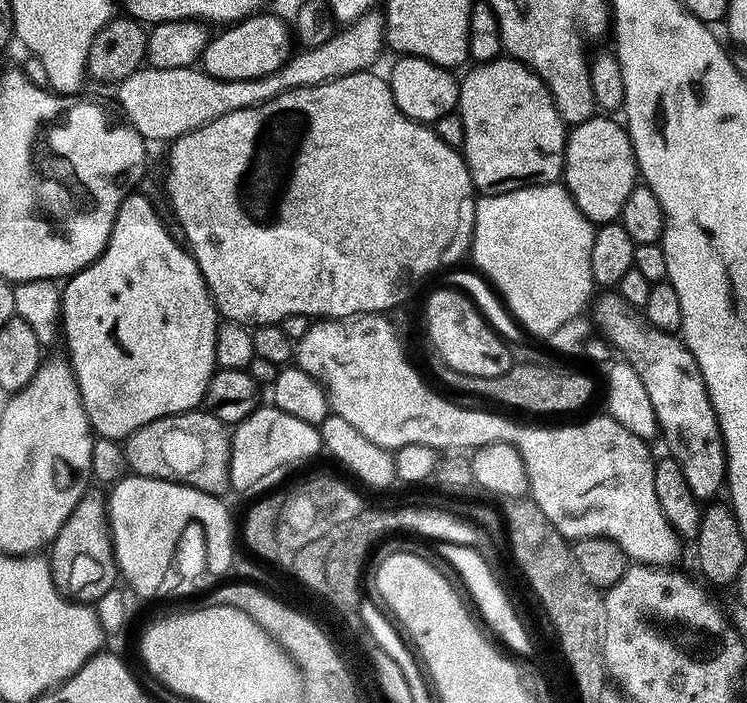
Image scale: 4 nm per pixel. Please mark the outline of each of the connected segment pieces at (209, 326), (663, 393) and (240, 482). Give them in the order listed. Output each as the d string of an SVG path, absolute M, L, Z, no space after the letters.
M125 195L124 201L120 203L120 209L108 239L108 247L104 249L104 253L90 266L86 266L80 272L75 272L72 276L67 277L66 283L63 285L62 340L68 343L69 357L67 356L67 359L72 365L88 421L92 423L92 431L97 437L123 442L136 430L158 418L176 416L180 412L191 412L204 404L204 395L209 382L212 381L212 373L217 371L215 342L218 313L216 305L212 302L212 296L208 293L208 283L204 281L200 273L198 262L192 257L187 247L179 239L177 240L164 229L164 224L160 221L155 206L146 197Z
M608 290L600 295L594 300L599 335L619 355L620 352L624 355L621 357L634 366L642 386L646 386L646 394L650 394L650 406L654 406L659 435L664 435L664 444L668 447L667 455L676 460L678 466L682 466L682 474L686 474L686 482L697 501L715 501L719 497L716 495L719 492L721 495L725 487L728 463L718 418L714 414L702 370L698 370L694 354L690 354L679 335L658 330L615 291Z
M275 406L257 407L241 424L235 425L232 437L232 458L230 460L231 491L252 496L255 492L264 494L288 472L303 460L312 460L321 454L320 429L317 425L302 422L292 414L286 414Z

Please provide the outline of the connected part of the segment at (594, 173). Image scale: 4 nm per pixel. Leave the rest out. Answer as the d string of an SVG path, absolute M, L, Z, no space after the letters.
M608 114L591 116L589 120L575 125L568 132L568 140L564 144L562 184L572 195L578 210L596 226L619 221L622 206L626 206L626 198L630 198L630 190L634 190L638 183L634 146L628 136L627 127L619 119L617 120Z

